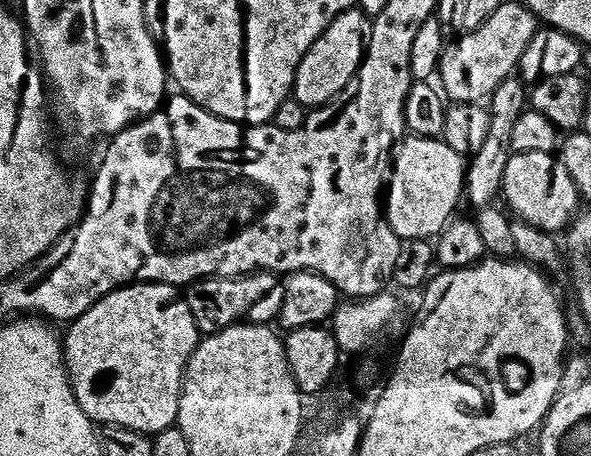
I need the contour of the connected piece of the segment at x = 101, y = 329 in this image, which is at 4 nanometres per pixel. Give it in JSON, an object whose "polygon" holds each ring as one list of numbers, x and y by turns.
{"polygon":[[133,283,129,287,119,287,113,293,109,293,97,305,93,305,83,314,80,319,75,320,66,328,65,335,65,362,67,364,67,375,71,379,71,388,81,405,81,409,90,417,92,423,96,425,106,425,108,427,124,427,133,429,142,435,156,436,165,429,176,426,179,422,179,402,183,392,183,374,187,371,187,362,191,359,191,354,199,347,201,338,200,320,196,319,190,302,186,298,179,296,180,288,170,283]]}

